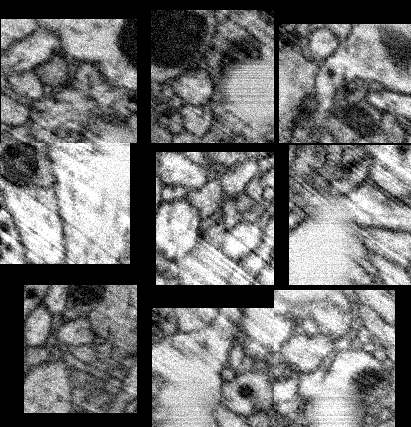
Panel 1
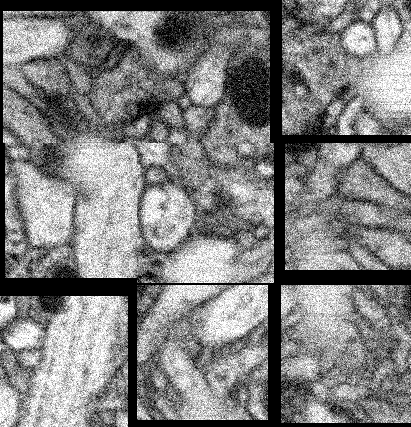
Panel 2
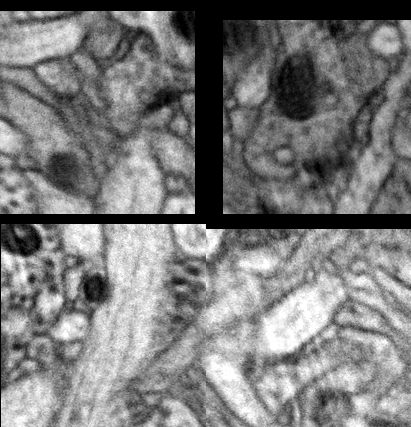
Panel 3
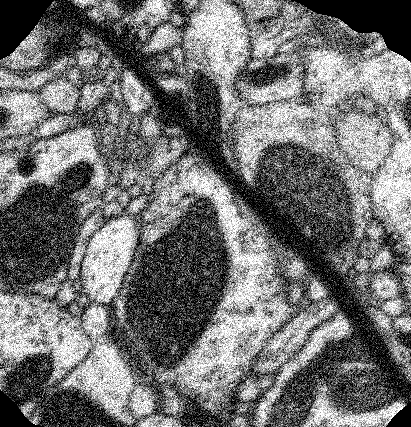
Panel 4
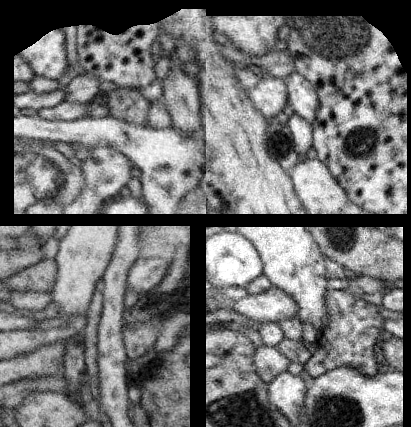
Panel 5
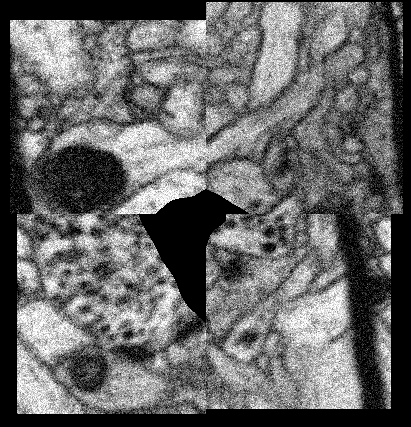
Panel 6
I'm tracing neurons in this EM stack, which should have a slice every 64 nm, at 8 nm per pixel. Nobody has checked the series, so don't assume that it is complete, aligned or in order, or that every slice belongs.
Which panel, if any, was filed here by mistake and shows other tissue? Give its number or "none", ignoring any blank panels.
4

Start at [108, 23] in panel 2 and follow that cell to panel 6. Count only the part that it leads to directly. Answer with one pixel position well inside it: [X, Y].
[94, 163]

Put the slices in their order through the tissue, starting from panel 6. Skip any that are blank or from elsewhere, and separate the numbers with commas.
6, 1, 5, 3, 2

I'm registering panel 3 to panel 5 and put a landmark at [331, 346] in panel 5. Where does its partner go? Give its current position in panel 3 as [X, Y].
[157, 85]

